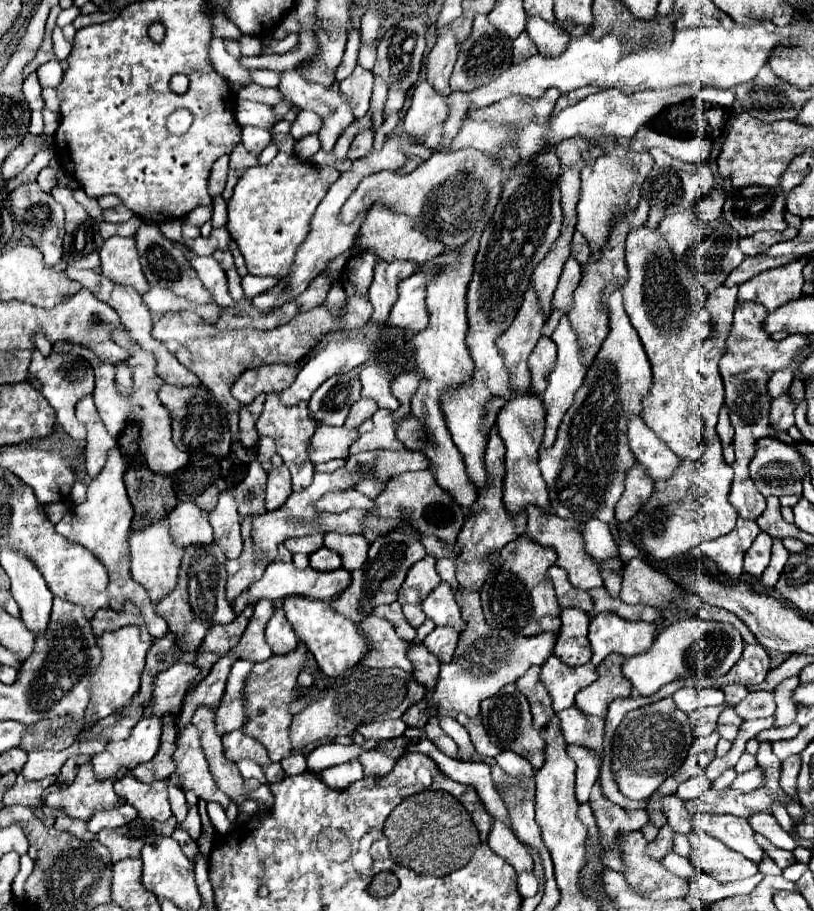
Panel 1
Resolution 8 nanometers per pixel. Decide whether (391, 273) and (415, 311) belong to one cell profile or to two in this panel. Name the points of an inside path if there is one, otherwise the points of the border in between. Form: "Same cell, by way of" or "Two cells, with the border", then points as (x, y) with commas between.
Two cells, with the border (383, 327), (383, 321), (386, 320), (386, 316), (389, 316), (390, 308), (393, 308), (393, 305), (397, 302), (398, 284), (420, 270)

